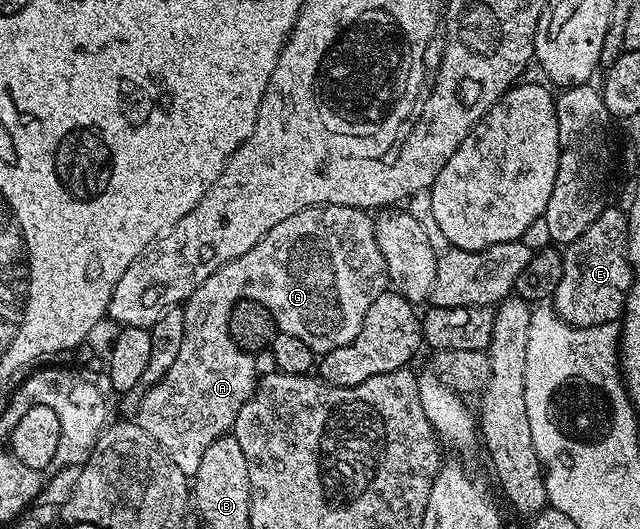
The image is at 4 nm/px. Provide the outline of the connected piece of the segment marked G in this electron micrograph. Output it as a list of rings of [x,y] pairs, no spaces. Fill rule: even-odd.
[[[324,205],[311,206],[286,216],[282,224],[274,224],[250,252],[230,260],[222,268],[212,273],[216,278],[224,274],[228,286],[244,286],[240,290],[240,299],[249,298],[260,302],[272,314],[279,333],[298,336],[302,344],[311,348],[313,355],[329,354],[334,348],[349,346],[370,312],[370,304],[378,300],[389,289],[390,279],[386,260],[382,260],[378,248],[375,221],[359,206]]]

